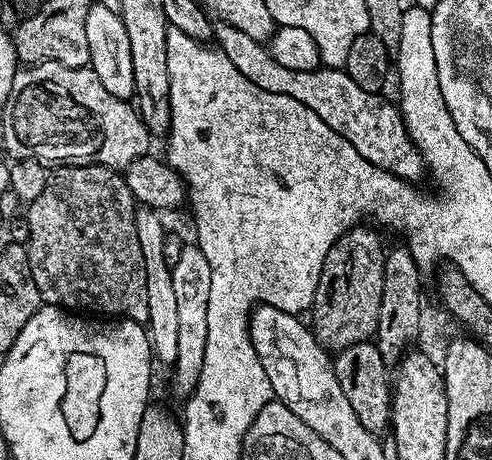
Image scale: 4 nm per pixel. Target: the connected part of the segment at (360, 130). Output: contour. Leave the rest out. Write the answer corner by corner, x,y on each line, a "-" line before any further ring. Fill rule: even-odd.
217,22
213,28
213,38
222,54
255,84
255,88
263,88
263,92
275,92
275,96
291,96
291,100
299,100
311,112
323,120
341,138
348,140
375,168
383,168
404,182
420,183
421,177
426,177
427,167
425,157
411,140
405,127
396,101
388,102
384,93
372,94
363,92
358,84
351,80
351,76
341,68
318,68
307,72
295,72
295,68
287,68
271,56
271,52
262,43
251,40
247,32
239,32
226,22
-
218,42
218,43
217,43

